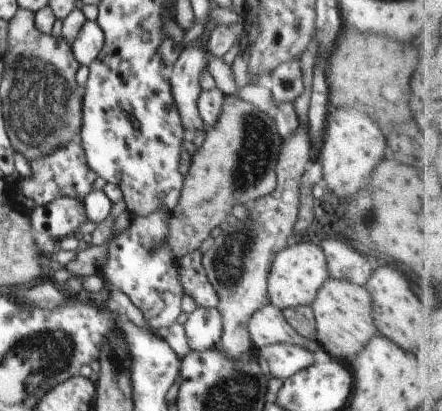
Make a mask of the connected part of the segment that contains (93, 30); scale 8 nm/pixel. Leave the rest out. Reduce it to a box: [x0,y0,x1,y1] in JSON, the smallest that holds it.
[71,21,105,67]

